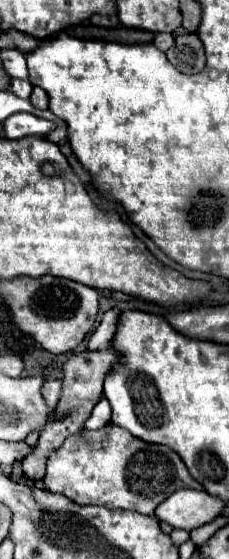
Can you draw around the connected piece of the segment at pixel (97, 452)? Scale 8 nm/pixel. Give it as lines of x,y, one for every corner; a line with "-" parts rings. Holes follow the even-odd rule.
112,423
98,431
90,431
90,435
84,429
80,435
70,437
60,451
52,453
48,459
44,485
48,491
66,495
78,505
132,509
142,515
154,515
156,505
160,505
176,489
202,489
200,483
190,477
176,451
166,445
136,439
-
86,437
90,437
90,441
86,441

